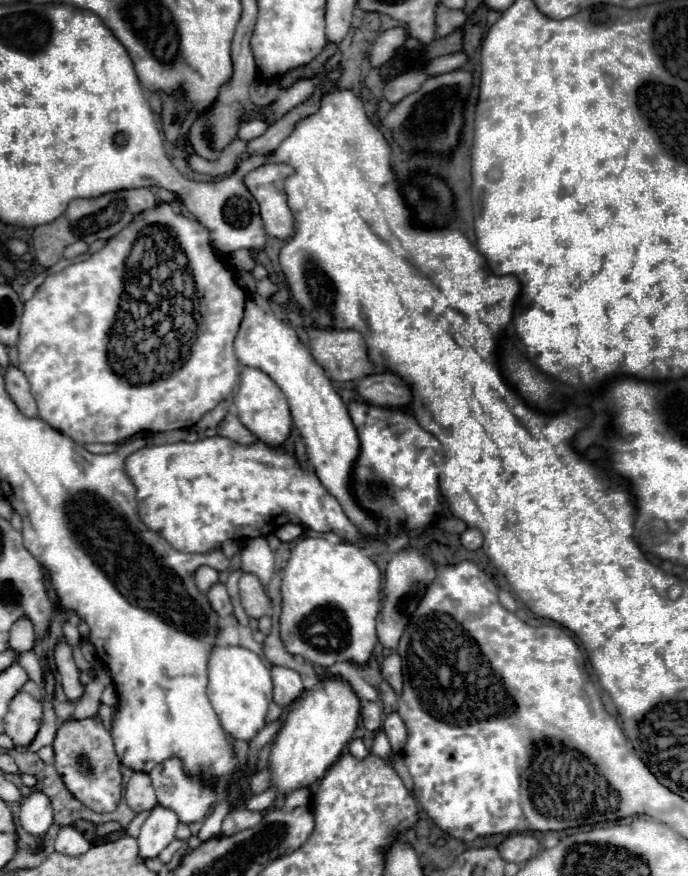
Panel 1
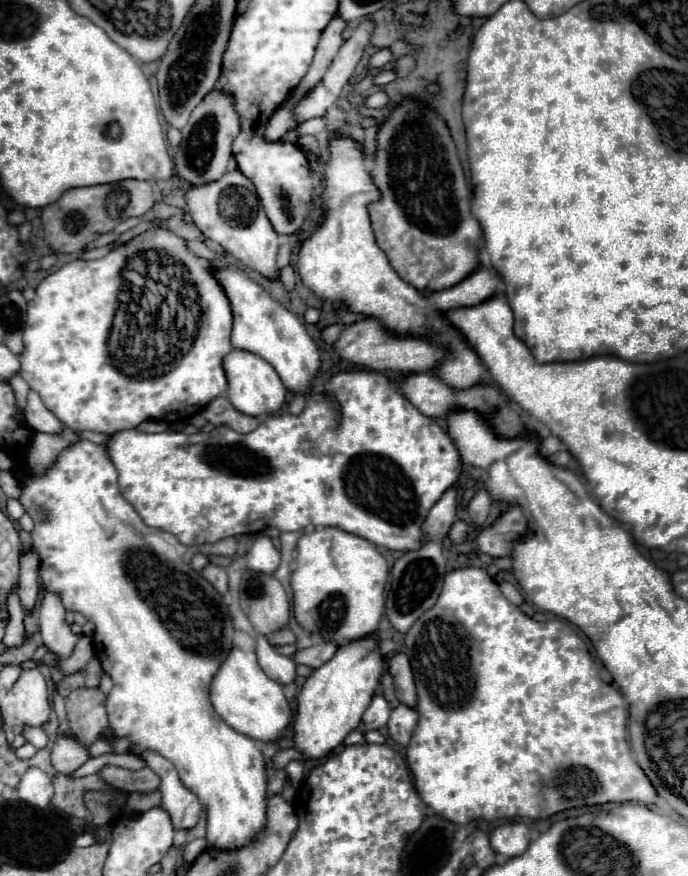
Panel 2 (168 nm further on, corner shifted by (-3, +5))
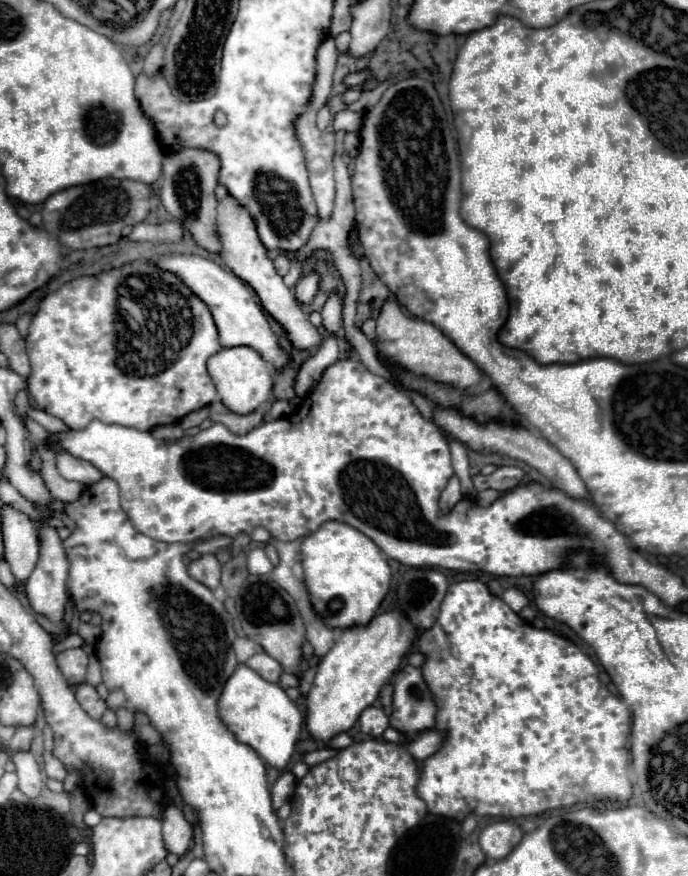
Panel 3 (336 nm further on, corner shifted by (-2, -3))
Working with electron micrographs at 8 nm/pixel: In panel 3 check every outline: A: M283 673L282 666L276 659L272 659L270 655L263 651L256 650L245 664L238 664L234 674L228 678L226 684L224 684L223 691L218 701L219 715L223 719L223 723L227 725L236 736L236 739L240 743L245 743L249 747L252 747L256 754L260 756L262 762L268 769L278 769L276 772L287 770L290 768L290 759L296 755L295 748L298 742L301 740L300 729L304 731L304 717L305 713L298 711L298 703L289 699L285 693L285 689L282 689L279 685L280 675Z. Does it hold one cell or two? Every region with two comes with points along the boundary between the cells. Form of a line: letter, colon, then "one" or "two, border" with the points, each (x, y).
A: two, border (245, 664), (253, 668), (263, 678), (278, 683)

